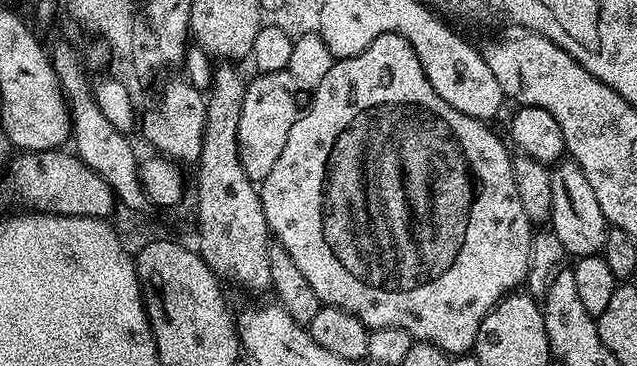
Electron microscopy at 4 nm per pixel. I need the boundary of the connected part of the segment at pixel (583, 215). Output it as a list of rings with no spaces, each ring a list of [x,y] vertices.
[[[563,159],[550,169],[552,175],[552,211],[548,222],[549,228],[563,244],[565,252],[571,258],[593,257],[601,254],[604,239],[608,232],[608,222],[604,211],[600,211],[600,202],[592,192],[584,171],[576,162]]]

